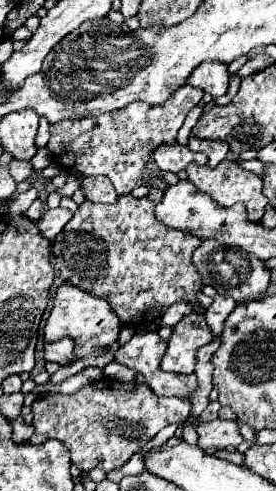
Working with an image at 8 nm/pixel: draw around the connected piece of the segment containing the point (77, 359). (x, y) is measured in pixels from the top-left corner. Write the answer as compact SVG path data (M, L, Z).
M65 282L53 296L53 308L45 322L45 342L55 342L61 336L69 336L75 342L75 350L73 350L71 364L61 366L55 374L51 374L51 382L59 384L73 374L83 372L83 368L87 368L87 366L105 368L109 362L113 362L113 356L119 348L119 344L117 344L119 328L121 328L121 322L119 322L117 314L111 310L107 300L97 298L97 296Z

